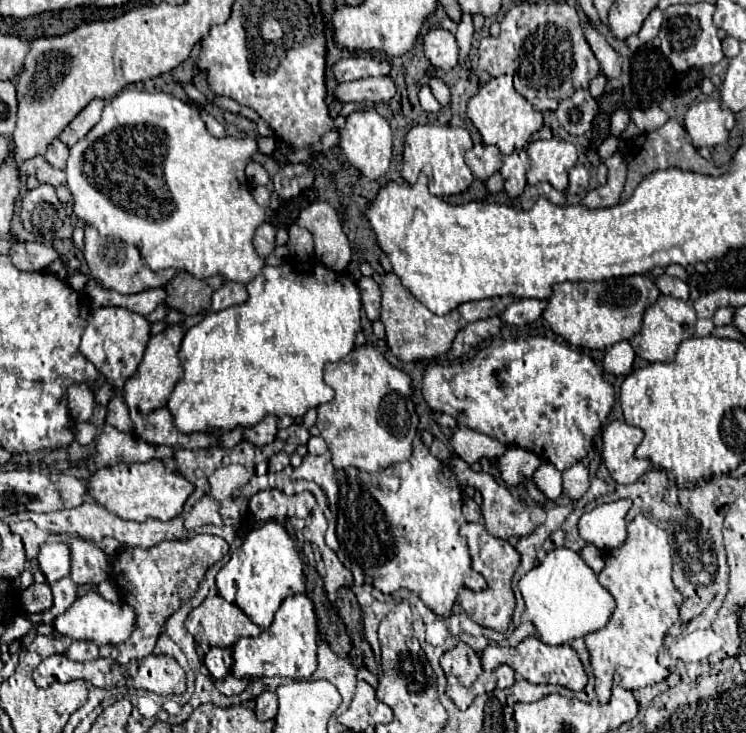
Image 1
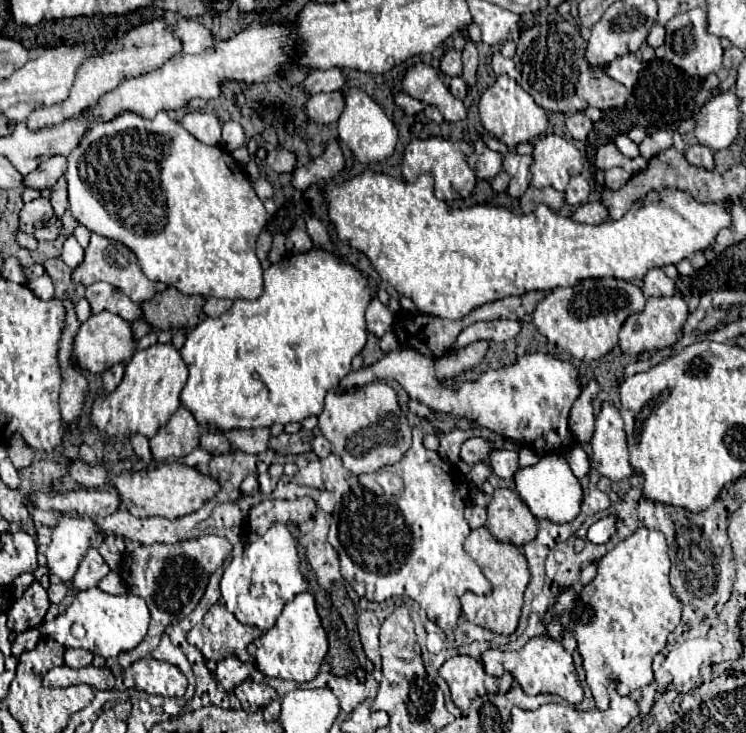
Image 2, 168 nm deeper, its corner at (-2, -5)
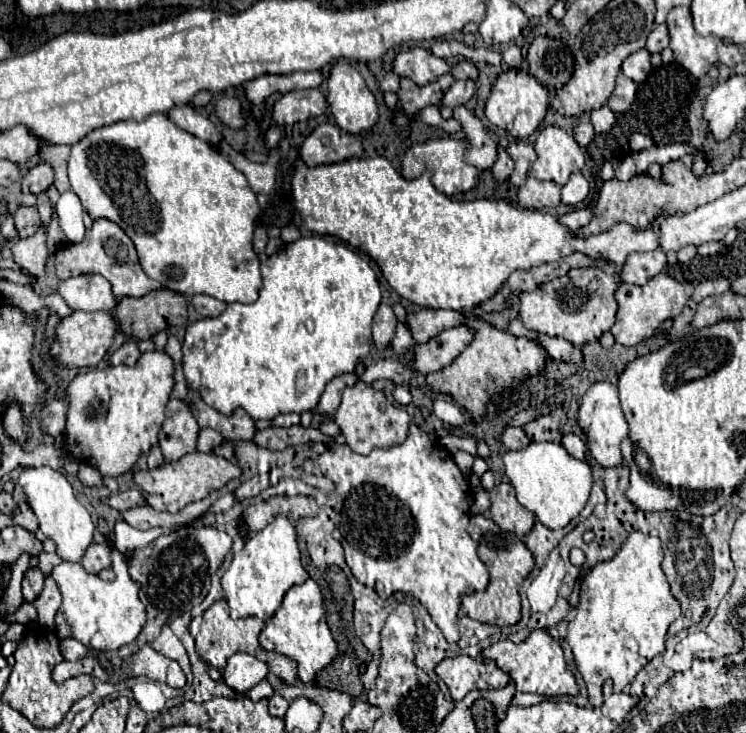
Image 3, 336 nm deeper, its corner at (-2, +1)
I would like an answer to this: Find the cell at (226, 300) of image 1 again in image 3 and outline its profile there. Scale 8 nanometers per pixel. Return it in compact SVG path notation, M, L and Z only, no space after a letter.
M195 295L191 299L195 311L201 315L201 317L217 317L219 313L223 313L223 309L227 307L223 301L217 301L213 297L207 297L207 295Z

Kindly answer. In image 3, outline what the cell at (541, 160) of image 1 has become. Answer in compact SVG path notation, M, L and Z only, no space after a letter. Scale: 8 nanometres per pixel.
M545 127L535 141L537 161L531 167L531 175L537 179L549 179L557 185L565 185L569 175L581 171L585 155L577 141L559 127Z

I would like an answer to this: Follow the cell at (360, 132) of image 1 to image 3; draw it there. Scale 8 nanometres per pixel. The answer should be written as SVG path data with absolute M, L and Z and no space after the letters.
M343 59L333 63L333 67L329 71L329 77L327 77L327 103L329 103L329 109L335 117L335 123L347 133L361 133L365 129L369 131L375 125L377 117L379 117L379 109L377 109L373 93L367 89L367 85L365 85L363 77L359 75L359 71Z

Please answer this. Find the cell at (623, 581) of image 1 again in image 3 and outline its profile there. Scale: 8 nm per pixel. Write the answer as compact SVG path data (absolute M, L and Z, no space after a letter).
M635 531L611 561L595 565L581 581L581 601L567 637L593 707L603 703L601 685L605 679L613 679L613 689L619 693L653 657L665 651L665 633L679 617L681 607L669 591L661 561L659 537Z

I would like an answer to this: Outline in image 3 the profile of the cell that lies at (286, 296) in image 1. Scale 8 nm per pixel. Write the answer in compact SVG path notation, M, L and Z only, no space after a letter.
M301 237L301 239L297 239L295 243L287 245L283 251L279 251L279 253L271 255L267 261L263 261L260 265L260 271L262 287L255 303L249 303L249 305L229 303L229 307L219 317L201 319L201 321L195 321L193 325L187 327L185 341L183 341L183 371L185 371L187 383L201 393L201 399L207 405L211 405L213 409L217 409L223 415L231 415L237 407L243 407L253 419L273 419L279 413L311 411L311 409L317 407L317 401L319 401L325 385L337 375L353 373L357 363L363 361L371 351L371 321L373 321L373 317L379 309L379 303L381 303L381 289L379 289L375 271L369 267L369 263L365 259L361 259L349 247L329 243L321 237Z

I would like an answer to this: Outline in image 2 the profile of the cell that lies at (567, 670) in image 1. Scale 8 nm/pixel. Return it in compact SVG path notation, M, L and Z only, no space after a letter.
M533 637L527 641L527 645L519 651L499 651L489 649L481 655L487 675L501 677L505 671L509 671L515 681L523 687L525 693L537 695L537 693L557 693L569 703L581 703L583 701L583 689L577 679L577 671L573 665L573 657L565 651L565 647L549 637Z

